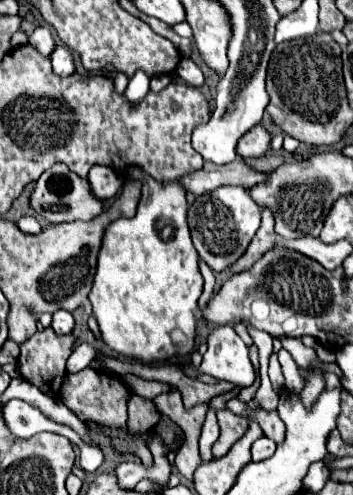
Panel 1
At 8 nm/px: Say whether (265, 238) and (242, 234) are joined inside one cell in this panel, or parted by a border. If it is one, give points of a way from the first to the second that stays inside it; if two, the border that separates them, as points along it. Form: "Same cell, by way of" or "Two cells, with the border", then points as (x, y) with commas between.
Two cells, with the border (231, 270), (232, 265), (239, 261), (240, 257), (246, 252), (256, 231), (260, 228), (261, 207)

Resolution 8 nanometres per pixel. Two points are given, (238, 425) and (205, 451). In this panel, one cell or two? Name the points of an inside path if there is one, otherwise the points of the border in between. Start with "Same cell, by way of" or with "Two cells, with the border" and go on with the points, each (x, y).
Two cells, with the border (214, 458), (212, 447), (218, 440), (218, 437), (220, 437), (220, 425), (218, 425), (218, 418), (216, 417), (217, 412)

